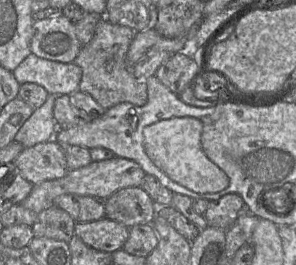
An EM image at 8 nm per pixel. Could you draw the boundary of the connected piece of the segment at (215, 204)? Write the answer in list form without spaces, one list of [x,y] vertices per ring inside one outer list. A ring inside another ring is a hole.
[[[229,193],[217,200],[209,201],[203,217],[209,227],[227,230],[236,222],[244,209],[245,203],[242,197],[235,193]]]

